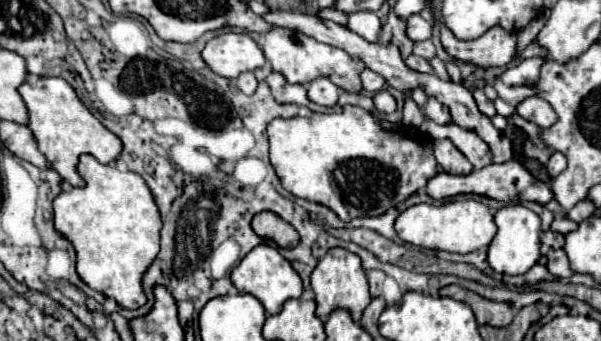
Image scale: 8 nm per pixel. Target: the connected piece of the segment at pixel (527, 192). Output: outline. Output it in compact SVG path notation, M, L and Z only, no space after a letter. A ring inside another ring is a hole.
M511 159L505 163L491 163L479 171L471 171L469 175L449 175L449 173L437 173L435 177L431 177L425 185L425 191L429 197L433 199L447 199L447 197L455 197L461 193L475 193L475 195L483 195L483 197L491 197L503 203L519 203L519 201L535 201L545 205L547 201L553 199L553 193L549 189L547 183L537 181L519 161Z

